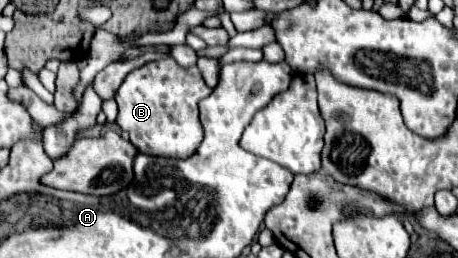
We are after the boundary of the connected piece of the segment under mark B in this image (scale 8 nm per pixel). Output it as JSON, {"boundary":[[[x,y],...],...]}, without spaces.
{"boundary":[[[173,59],[145,63],[143,67],[131,71],[119,87],[115,97],[119,105],[117,125],[129,133],[131,143],[141,149],[141,153],[185,159],[197,151],[197,145],[203,139],[197,103],[209,93],[211,89],[197,67],[183,69]]]}

